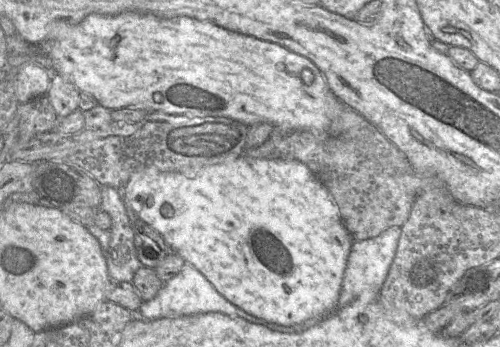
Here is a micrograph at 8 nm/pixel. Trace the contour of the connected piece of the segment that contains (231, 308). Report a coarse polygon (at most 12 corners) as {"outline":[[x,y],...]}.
{"outline":[[186,264],[137,313],[145,320],[222,314],[267,324]]}

